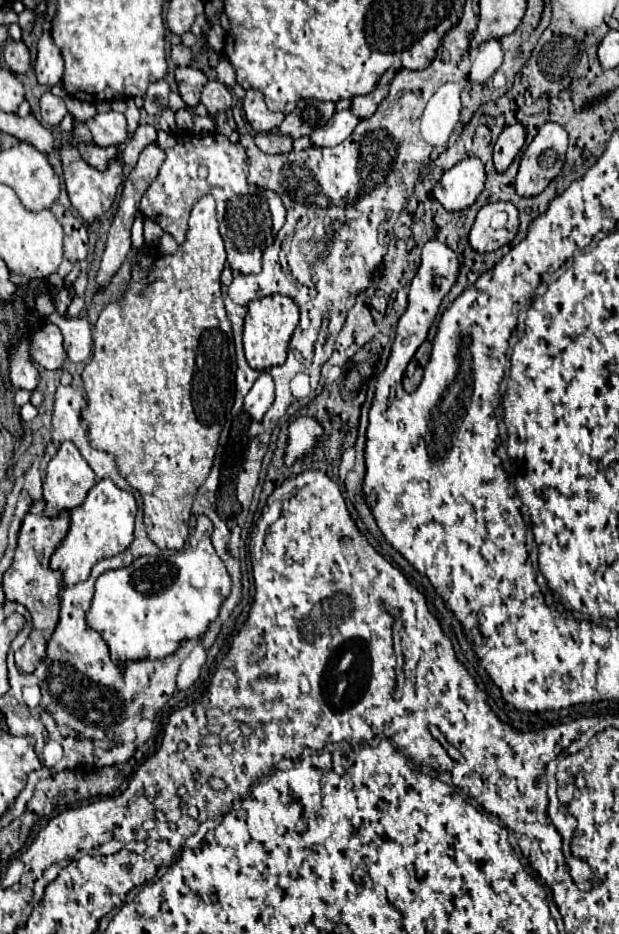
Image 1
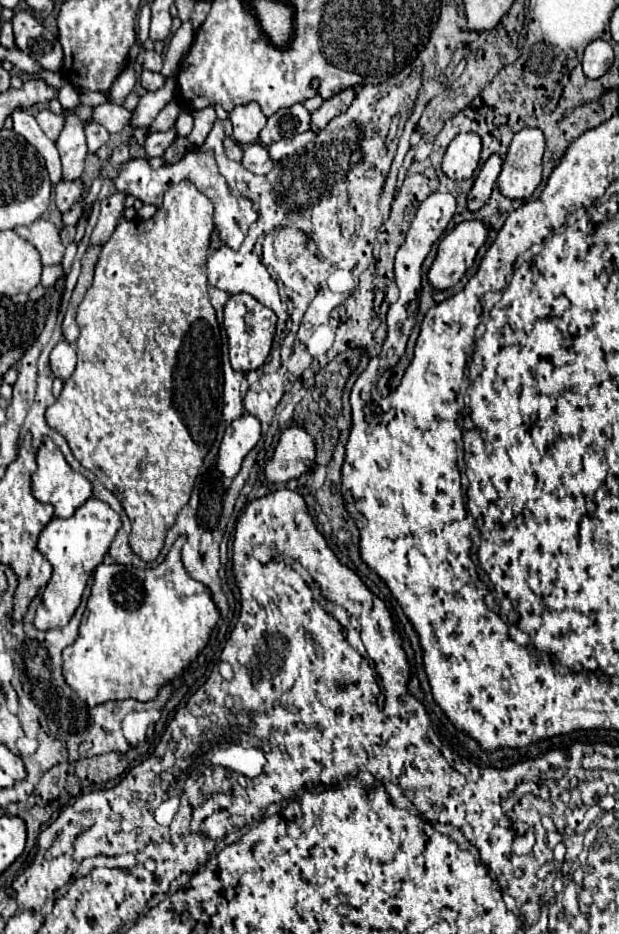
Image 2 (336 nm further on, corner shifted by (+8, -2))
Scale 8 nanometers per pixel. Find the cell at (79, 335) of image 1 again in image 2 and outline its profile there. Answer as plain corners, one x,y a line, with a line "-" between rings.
58,342
50,354
50,370
56,378
66,380
76,368
76,352
68,342

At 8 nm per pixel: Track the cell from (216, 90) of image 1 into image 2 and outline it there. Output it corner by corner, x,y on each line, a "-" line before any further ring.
170,128
168,132
158,132
158,134
150,134
144,142
144,150
146,150
146,160
154,158
154,156
162,156
164,150
172,144
172,140
176,138
174,128

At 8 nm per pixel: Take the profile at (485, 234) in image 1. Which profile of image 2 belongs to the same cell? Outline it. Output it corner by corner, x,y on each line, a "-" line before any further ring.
480,220
458,224
438,246
438,254
428,270
428,282
434,290
454,288
466,270
474,264
476,252
484,246
488,228

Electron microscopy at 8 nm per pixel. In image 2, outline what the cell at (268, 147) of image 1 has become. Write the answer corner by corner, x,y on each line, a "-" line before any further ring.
224,138
224,152
230,160
240,160
242,158
242,146
238,142
234,142
232,138

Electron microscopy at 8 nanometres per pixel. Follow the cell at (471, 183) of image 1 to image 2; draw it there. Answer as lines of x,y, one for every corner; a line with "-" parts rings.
476,132
458,134
446,148
442,172
452,180
470,178
480,162
482,142

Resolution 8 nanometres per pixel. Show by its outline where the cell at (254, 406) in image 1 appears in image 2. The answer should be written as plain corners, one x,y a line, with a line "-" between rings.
244,414
242,418
234,420
226,428
224,440
220,444
218,470
226,478
234,478
242,466
242,460
258,444
258,440
260,440
260,422
254,416

